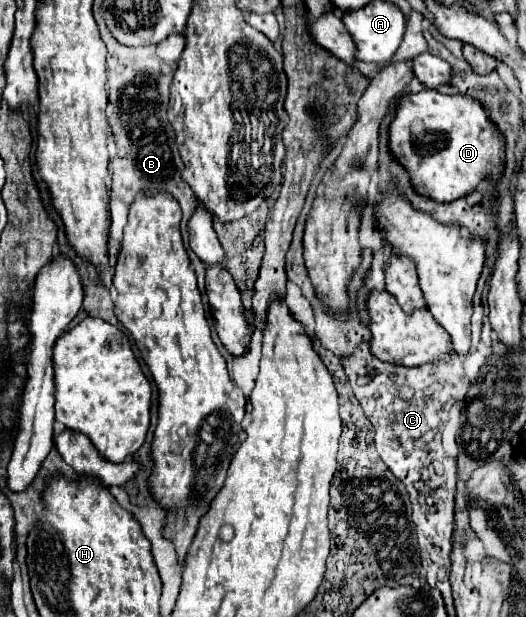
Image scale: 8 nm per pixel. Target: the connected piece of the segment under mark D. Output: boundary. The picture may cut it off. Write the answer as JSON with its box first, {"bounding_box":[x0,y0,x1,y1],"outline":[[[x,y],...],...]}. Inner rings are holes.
{"bounding_box":[389,53,505,201],"outline":[[[431,53],[413,59],[415,77],[431,89],[405,95],[389,129],[393,155],[411,173],[413,187],[435,201],[455,201],[475,191],[481,181],[497,183],[505,171],[505,137],[489,119],[485,107],[463,93],[445,95],[435,89],[451,85],[451,65]]]}

